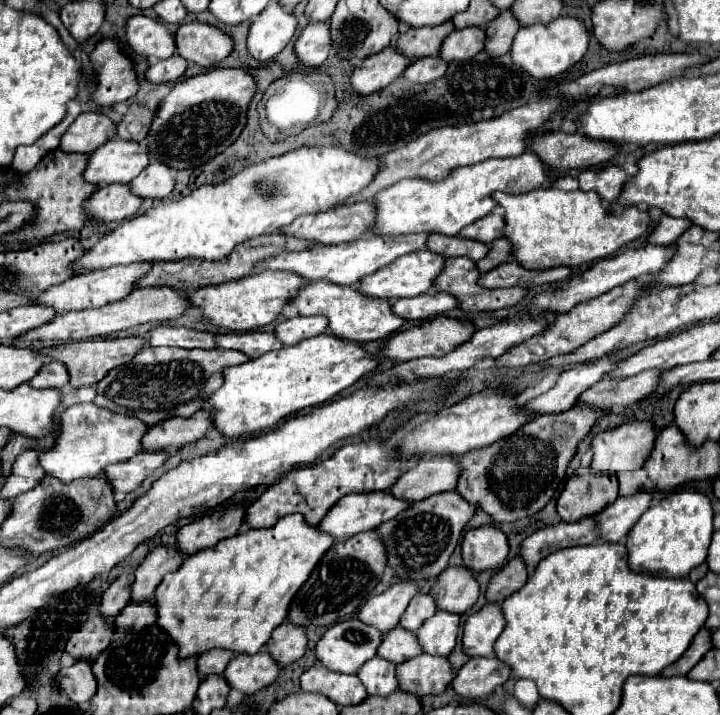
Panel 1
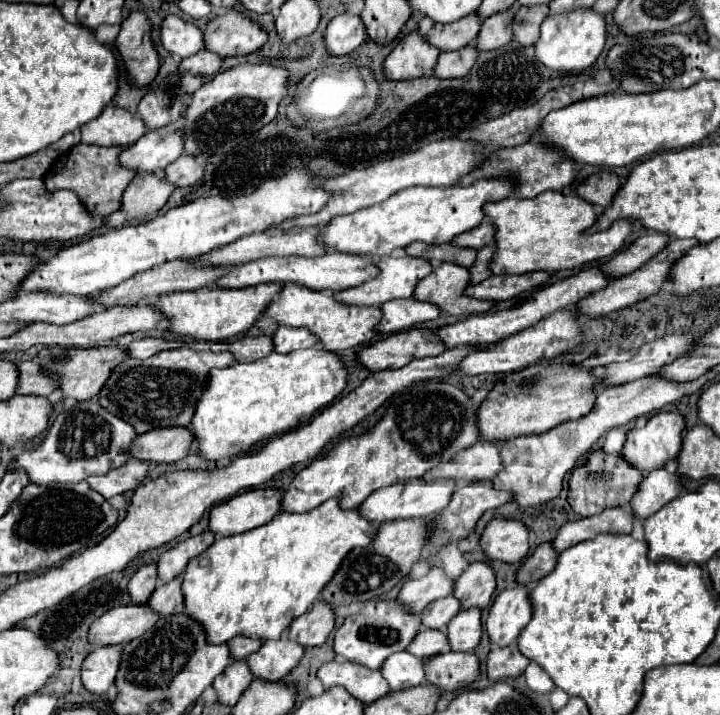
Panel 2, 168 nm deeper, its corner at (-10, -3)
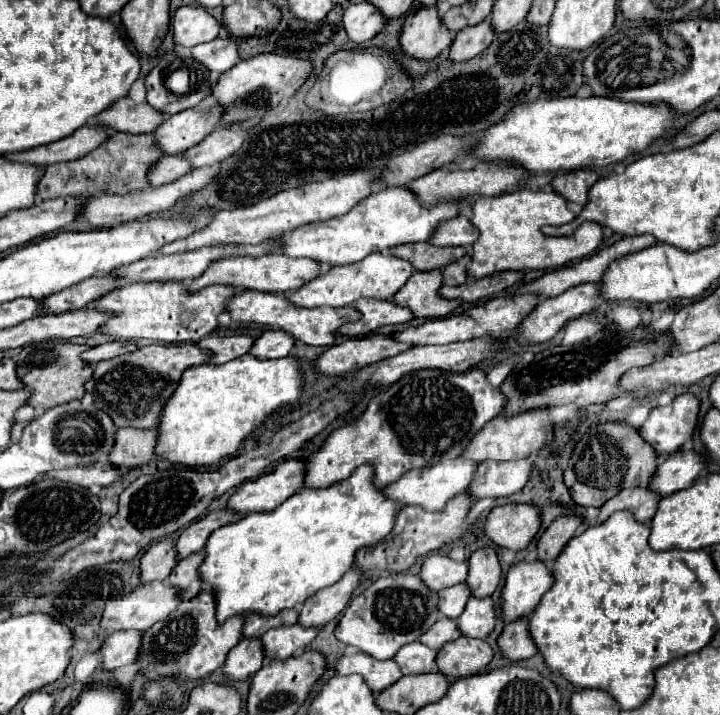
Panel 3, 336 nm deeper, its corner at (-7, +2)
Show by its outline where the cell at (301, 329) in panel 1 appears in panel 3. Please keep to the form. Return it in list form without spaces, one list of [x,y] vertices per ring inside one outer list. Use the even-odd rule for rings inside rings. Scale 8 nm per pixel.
[[[266,330],[256,344],[252,346],[250,354],[254,354],[260,360],[268,360],[268,358],[284,358],[290,354],[290,350],[294,348],[294,338],[290,334],[286,334],[284,330]]]

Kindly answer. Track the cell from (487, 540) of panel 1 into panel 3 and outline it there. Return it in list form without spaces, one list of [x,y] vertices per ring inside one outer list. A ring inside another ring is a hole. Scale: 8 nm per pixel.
[[[508,504],[496,506],[486,520],[484,534],[494,542],[494,546],[524,550],[540,528],[540,514],[536,506],[528,504]]]

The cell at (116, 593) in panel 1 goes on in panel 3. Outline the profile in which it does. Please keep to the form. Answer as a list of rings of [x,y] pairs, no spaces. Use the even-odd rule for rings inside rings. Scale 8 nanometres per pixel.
[[[160,540],[152,544],[140,560],[140,582],[148,584],[154,580],[166,580],[176,566],[176,554],[172,540]]]

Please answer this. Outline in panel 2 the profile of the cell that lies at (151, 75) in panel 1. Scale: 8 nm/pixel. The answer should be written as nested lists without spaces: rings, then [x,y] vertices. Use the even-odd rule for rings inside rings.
[[[201,49],[199,53],[187,57],[181,61],[179,65],[179,73],[191,73],[191,75],[205,75],[205,77],[213,77],[221,71],[223,65],[223,57],[215,55],[213,51]]]

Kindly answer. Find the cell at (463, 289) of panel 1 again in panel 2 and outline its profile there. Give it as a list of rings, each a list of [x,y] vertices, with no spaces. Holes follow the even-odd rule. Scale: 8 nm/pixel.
[[[441,263],[423,281],[419,281],[419,285],[415,287],[415,299],[433,303],[441,309],[441,313],[455,317],[487,313],[493,303],[463,295],[467,285],[469,271],[465,267],[455,263]]]

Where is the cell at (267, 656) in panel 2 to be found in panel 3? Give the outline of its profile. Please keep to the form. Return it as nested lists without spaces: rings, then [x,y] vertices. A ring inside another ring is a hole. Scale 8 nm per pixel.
[[[298,624],[290,628],[274,628],[266,632],[260,640],[264,644],[264,654],[270,660],[286,660],[306,650],[314,640],[318,628],[302,628]]]

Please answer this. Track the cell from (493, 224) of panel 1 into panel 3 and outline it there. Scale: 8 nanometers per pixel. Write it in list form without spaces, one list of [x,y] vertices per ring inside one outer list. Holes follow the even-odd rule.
[[[462,212],[456,220],[448,220],[440,224],[440,232],[432,236],[430,244],[434,246],[472,246],[478,238],[478,230],[474,228],[470,216]]]

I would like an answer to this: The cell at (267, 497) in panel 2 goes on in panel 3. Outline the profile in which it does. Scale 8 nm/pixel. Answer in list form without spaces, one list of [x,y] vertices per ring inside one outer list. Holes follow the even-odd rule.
[[[286,460],[272,472],[244,482],[228,500],[228,510],[246,516],[252,512],[268,512],[288,500],[302,488],[304,462]]]

